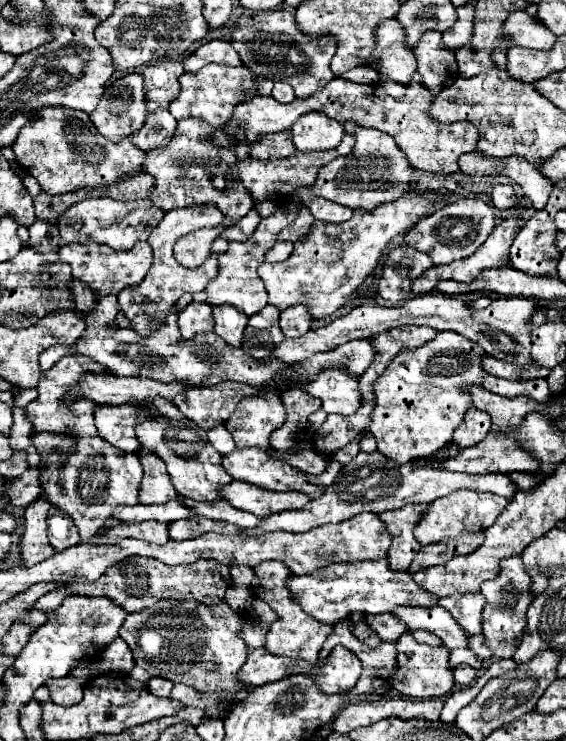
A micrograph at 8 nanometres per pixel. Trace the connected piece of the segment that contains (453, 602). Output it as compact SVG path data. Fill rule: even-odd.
M481 593L449 595L449 597L441 597L439 605L445 607L469 635L477 635L481 633L481 613L483 613L483 603L479 601L479 595Z

